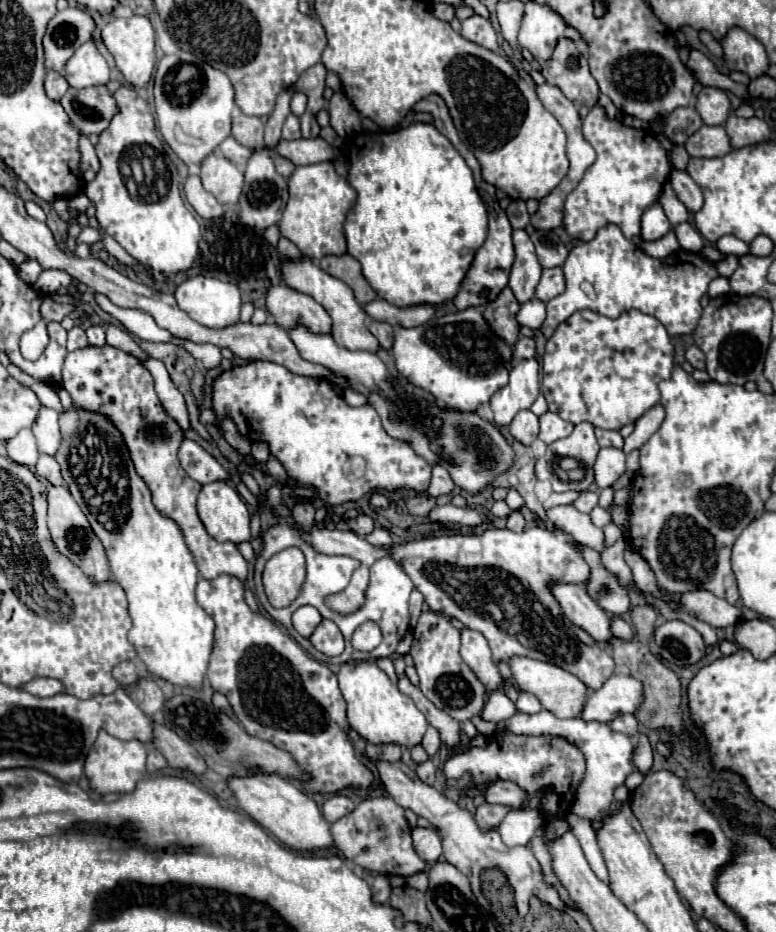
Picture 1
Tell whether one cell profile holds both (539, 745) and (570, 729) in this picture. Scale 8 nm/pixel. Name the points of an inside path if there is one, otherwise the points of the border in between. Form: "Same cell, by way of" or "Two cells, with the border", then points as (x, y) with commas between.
Two cells, with the border (495, 735), (510, 733), (517, 734), (518, 736), (555, 736), (570, 742), (572, 746), (576, 746), (584, 754), (586, 761), (586, 771), (578, 787)

